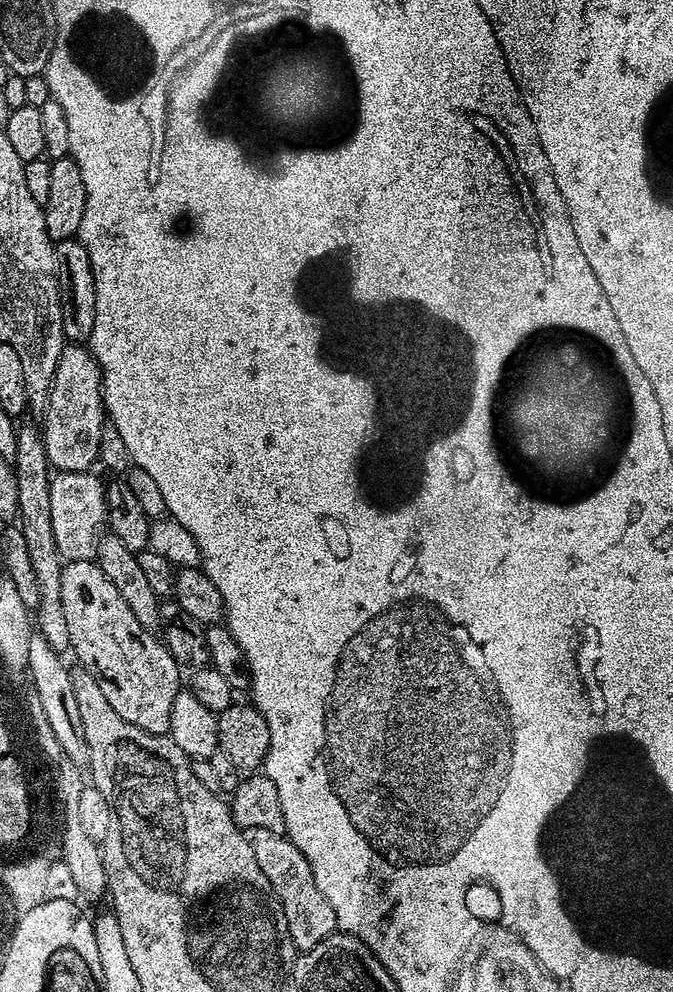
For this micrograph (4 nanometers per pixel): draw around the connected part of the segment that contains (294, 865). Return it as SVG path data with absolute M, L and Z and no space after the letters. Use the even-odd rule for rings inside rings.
M254 828L251 829L250 839L254 846L254 858L258 858L258 866L272 884L276 899L286 914L292 945L296 947L297 953L310 951L318 946L318 942L337 931L334 910L330 910L330 902L322 898L322 890L318 890L318 882L314 882L310 864L306 862L302 850L298 850L298 846L294 846L294 842L290 842L284 832Z

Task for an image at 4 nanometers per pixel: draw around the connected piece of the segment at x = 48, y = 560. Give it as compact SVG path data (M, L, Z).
M19 425L16 433L18 450L12 461L18 482L18 527L25 538L28 561L36 583L34 628L55 652L63 653L69 647L70 630L66 626L66 613L62 611L62 570L64 564L58 546L54 542L54 526L50 523L50 465L46 458L46 446L39 427Z

